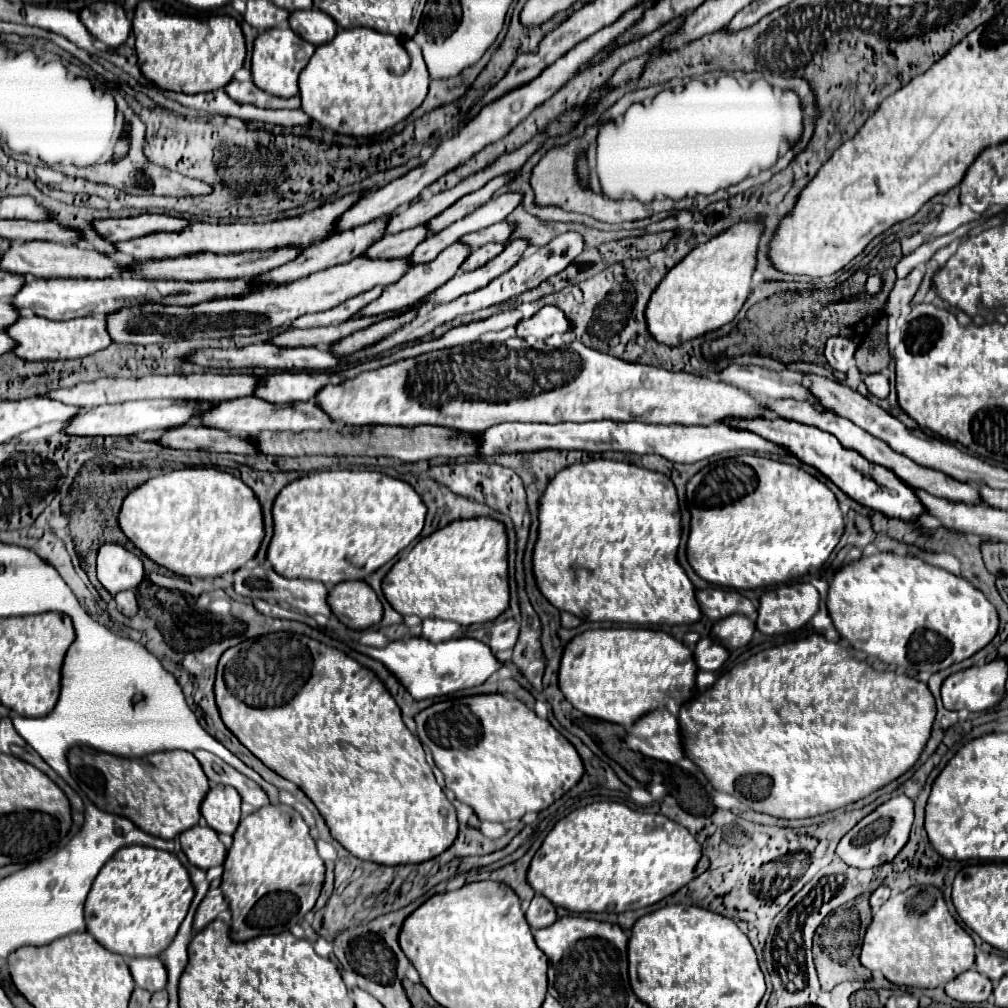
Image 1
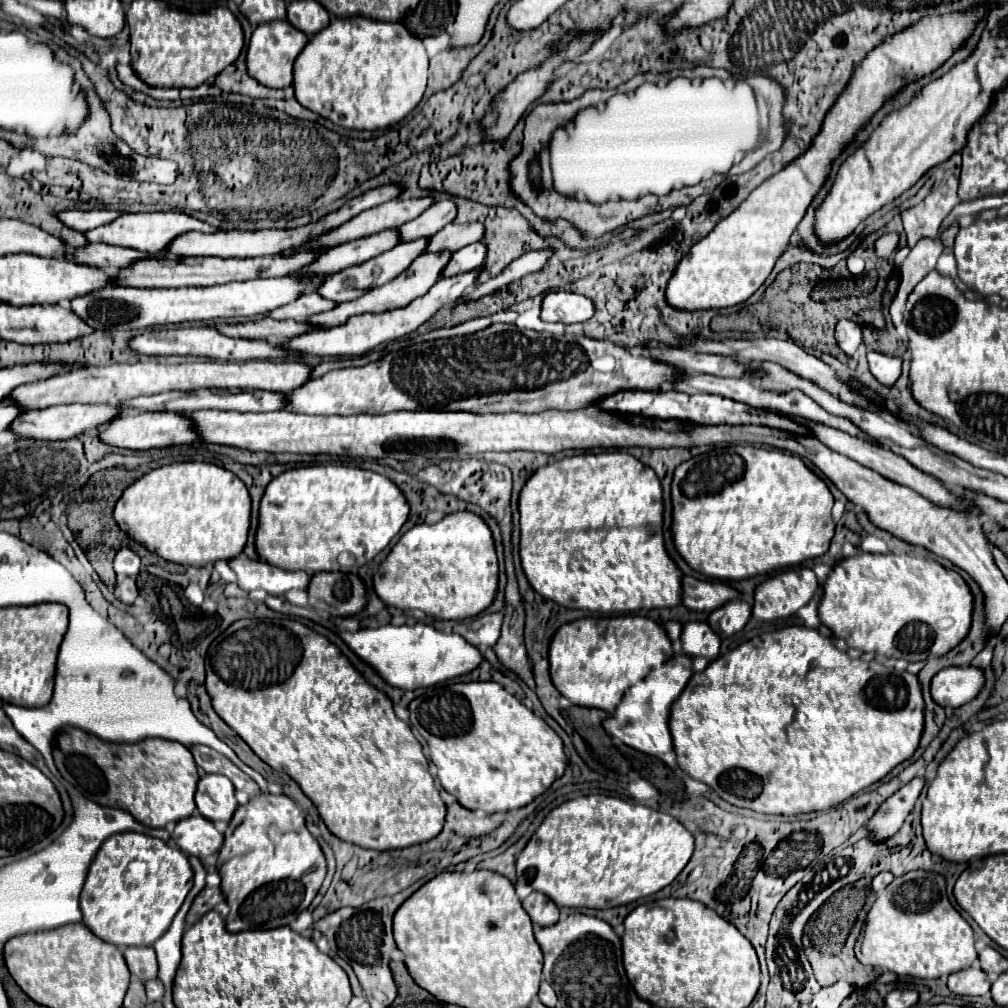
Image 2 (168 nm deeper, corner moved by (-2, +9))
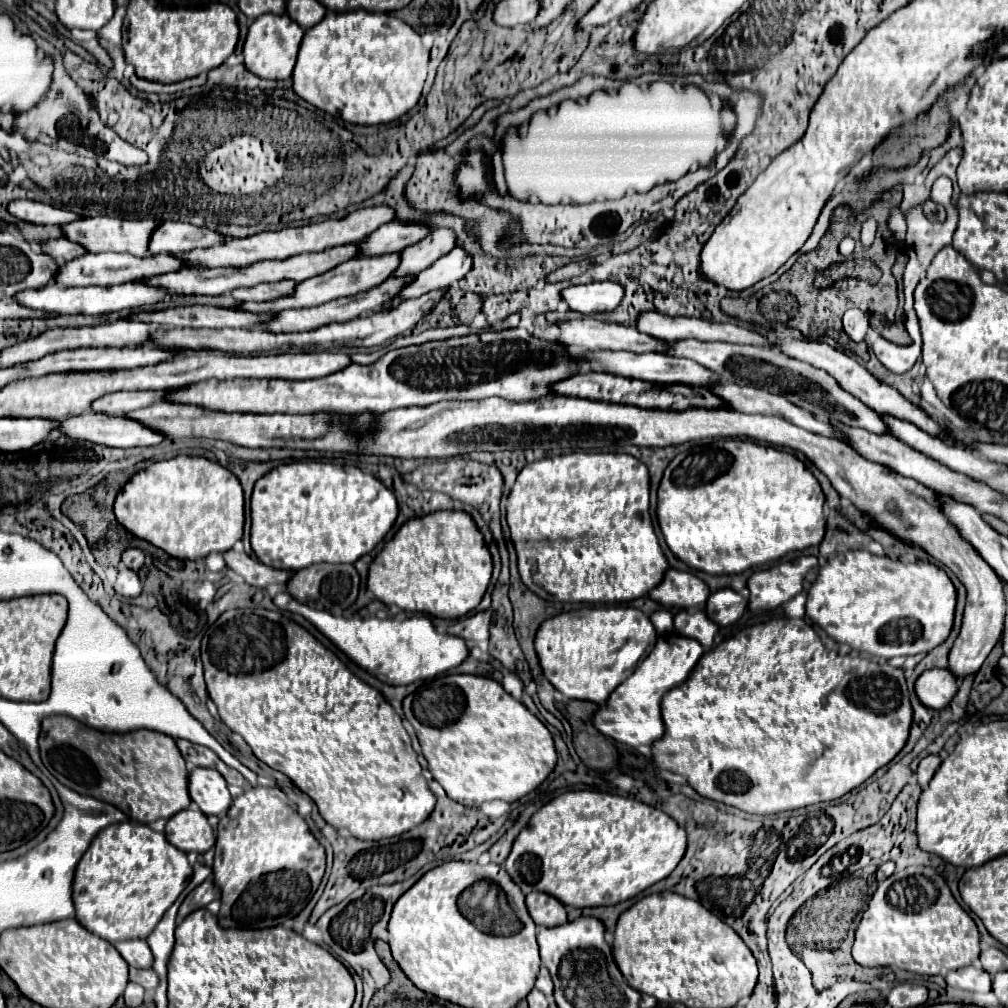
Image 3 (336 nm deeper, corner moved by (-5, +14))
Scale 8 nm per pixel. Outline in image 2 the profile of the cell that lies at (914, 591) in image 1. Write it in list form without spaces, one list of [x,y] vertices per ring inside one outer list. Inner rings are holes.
[[[857,553],[843,559],[825,581],[819,619],[835,633],[835,637],[845,639],[849,647],[872,653],[875,658],[925,659],[929,655],[949,653],[967,637],[973,619],[973,601],[975,597],[967,581],[957,571],[943,567],[933,559],[895,553]]]

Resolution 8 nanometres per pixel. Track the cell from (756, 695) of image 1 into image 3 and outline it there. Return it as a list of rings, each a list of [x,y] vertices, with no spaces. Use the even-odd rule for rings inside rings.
[[[774,618],[762,624],[754,624],[748,628],[742,628],[732,638],[716,644],[712,650],[708,650],[698,664],[694,666],[692,674],[672,690],[668,690],[662,698],[662,720],[664,720],[664,736],[652,742],[652,760],[664,770],[670,770],[674,774],[686,776],[688,784],[708,800],[724,802],[726,806],[734,806],[738,810],[750,812],[750,814],[778,814],[786,810],[796,810],[802,806],[818,804],[818,802],[830,802],[846,792],[854,790],[862,782],[866,782],[878,768],[888,764],[906,744],[908,730],[912,722],[912,708],[908,700],[908,688],[904,680],[904,672],[900,668],[894,668],[890,664],[878,664],[864,658],[852,658],[852,656],[838,656],[836,652],[826,652],[824,644],[812,630],[812,626],[806,626],[804,620],[786,622],[786,618]]]

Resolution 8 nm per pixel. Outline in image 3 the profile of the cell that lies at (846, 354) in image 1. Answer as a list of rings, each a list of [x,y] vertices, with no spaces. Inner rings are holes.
[[[850,308],[844,314],[844,330],[854,342],[862,342],[868,328],[870,328],[870,316],[868,312],[862,312],[860,308]]]

